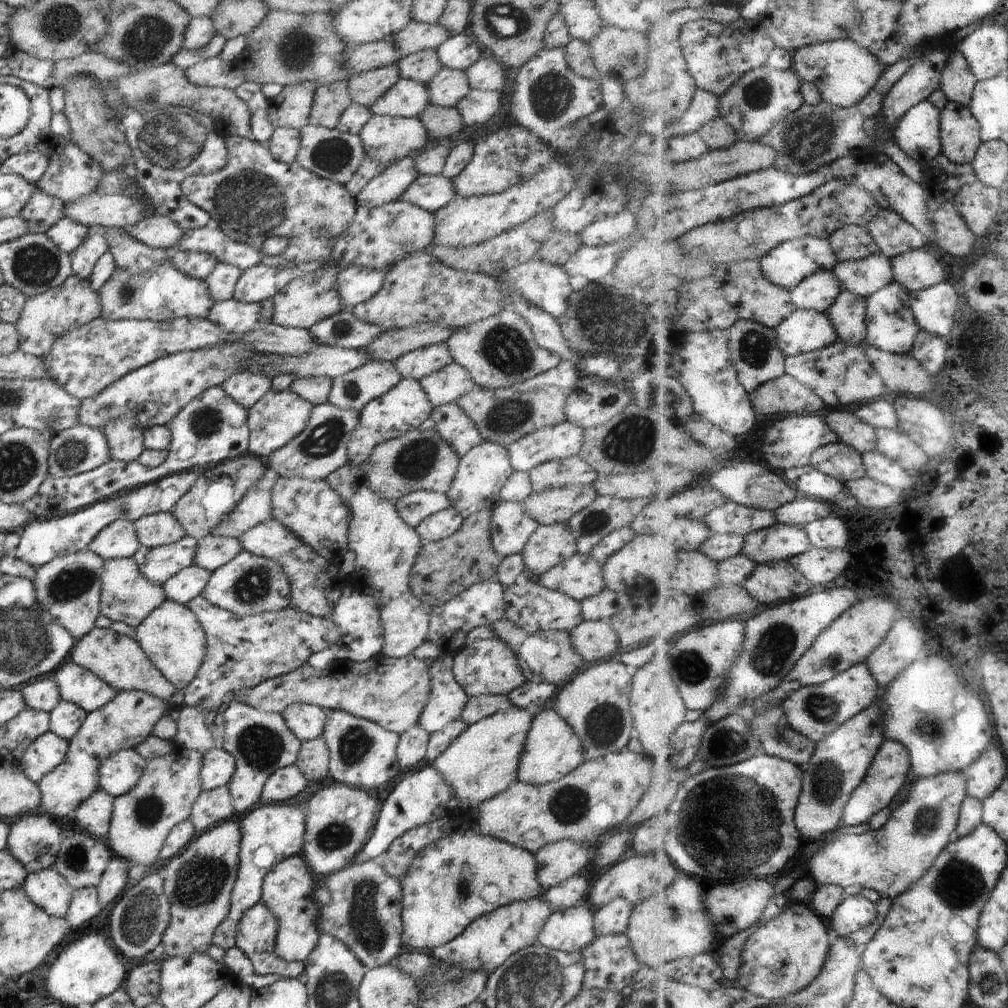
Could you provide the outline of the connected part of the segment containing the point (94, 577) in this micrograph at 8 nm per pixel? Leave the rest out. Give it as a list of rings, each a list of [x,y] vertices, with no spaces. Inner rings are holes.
[[[84,549],[67,556],[54,558],[51,562],[36,569],[34,592],[36,600],[46,608],[46,612],[59,626],[62,626],[74,639],[86,636],[96,627],[100,615],[100,592],[102,564],[104,560]]]

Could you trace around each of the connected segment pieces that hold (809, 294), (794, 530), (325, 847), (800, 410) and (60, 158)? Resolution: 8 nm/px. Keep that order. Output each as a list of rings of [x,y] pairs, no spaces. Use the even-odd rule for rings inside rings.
[[[818,272],[794,290],[794,302],[798,308],[828,312],[842,292],[842,282],[838,282],[834,272]]]
[[[778,524],[770,530],[754,532],[745,540],[745,556],[766,564],[790,560],[812,550],[808,532],[800,526],[790,524]]]
[[[333,783],[318,790],[303,807],[305,815],[304,845],[301,855],[313,874],[329,876],[343,870],[368,840],[368,830],[374,827],[376,800],[366,791],[349,785]]]
[[[790,374],[782,376],[782,380],[764,384],[756,392],[754,404],[766,414],[816,414],[826,406],[812,388],[804,386]]]
[[[61,139],[58,140],[48,156],[48,167],[35,185],[36,188],[64,203],[82,199],[84,196],[97,191],[104,173],[101,172],[100,166],[90,156],[87,156],[71,142],[65,143]]]

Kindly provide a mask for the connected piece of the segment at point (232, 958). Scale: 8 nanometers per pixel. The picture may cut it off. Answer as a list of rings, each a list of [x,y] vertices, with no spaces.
[[[237,947],[226,950],[223,964],[239,981],[250,986],[253,990],[271,986],[273,983],[281,980],[278,974],[269,976],[256,975],[250,960],[244,955],[244,952]]]

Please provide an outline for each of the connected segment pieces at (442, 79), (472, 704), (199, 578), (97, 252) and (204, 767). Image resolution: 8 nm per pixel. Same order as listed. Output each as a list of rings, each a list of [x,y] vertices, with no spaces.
[[[443,67],[427,85],[429,103],[440,107],[456,107],[471,92],[464,71]]]
[[[483,695],[470,697],[461,713],[461,720],[468,726],[493,716],[495,713],[507,712],[513,705],[506,695]]]
[[[196,564],[184,568],[172,576],[164,585],[166,599],[186,605],[190,600],[202,595],[212,574]]]
[[[92,226],[85,236],[84,242],[69,255],[73,275],[80,279],[89,279],[98,259],[109,251],[102,226]]]
[[[213,747],[203,755],[201,762],[202,791],[215,790],[230,783],[235,772],[235,761],[228,752]]]

